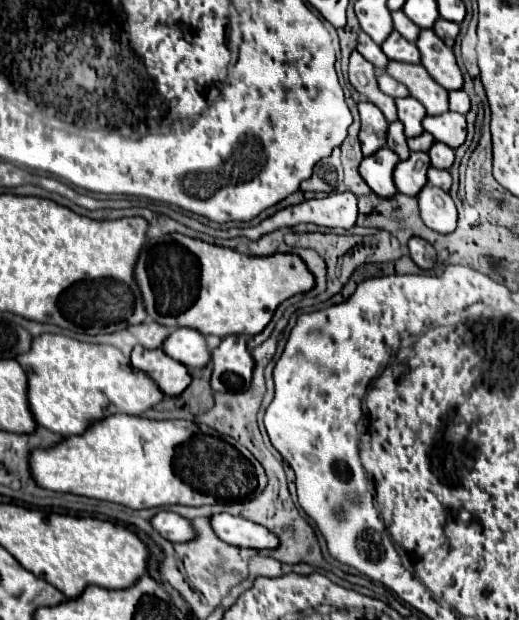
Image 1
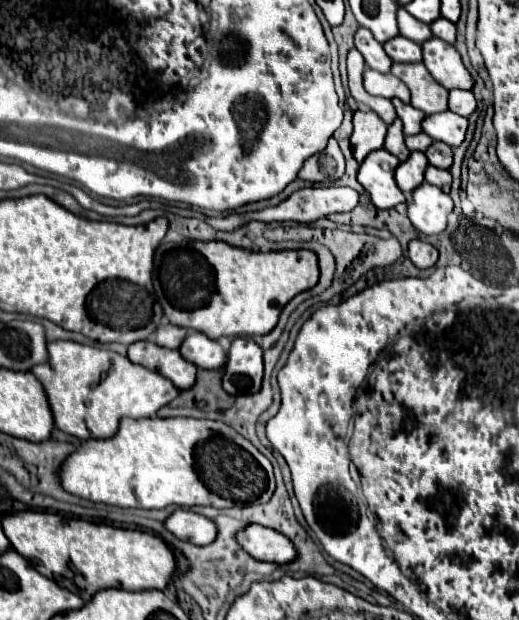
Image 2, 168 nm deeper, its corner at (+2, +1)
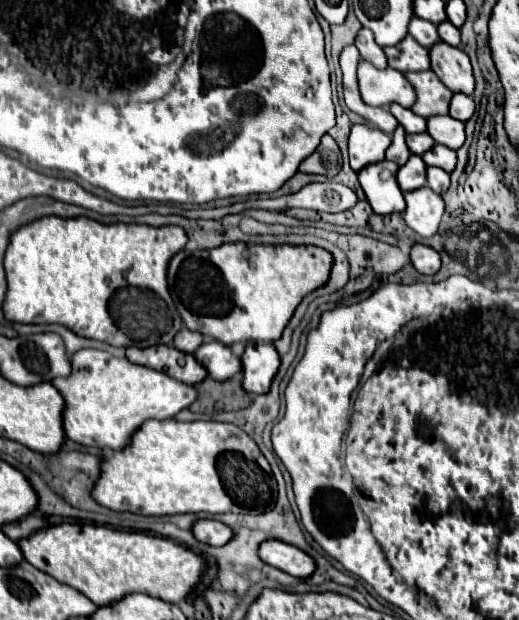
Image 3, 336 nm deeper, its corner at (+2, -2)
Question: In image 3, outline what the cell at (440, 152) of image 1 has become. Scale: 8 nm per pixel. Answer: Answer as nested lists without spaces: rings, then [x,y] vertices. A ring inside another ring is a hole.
[[[434,145],[428,153],[422,155],[424,163],[426,165],[432,165],[432,167],[440,167],[448,173],[452,173],[452,169],[456,167],[456,151],[444,147],[444,145]]]

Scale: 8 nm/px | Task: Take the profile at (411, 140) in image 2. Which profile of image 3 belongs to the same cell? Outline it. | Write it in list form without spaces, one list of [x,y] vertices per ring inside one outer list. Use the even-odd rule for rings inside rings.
[[[428,133],[406,135],[406,143],[408,143],[410,151],[412,151],[412,153],[416,153],[416,155],[426,153],[426,151],[428,151],[428,149],[432,149],[432,145],[434,145],[434,141],[432,141],[432,137],[430,137]]]

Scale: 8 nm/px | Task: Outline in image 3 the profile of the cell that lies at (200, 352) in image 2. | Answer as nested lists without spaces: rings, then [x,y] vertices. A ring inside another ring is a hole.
[[[206,341],[204,345],[200,345],[194,357],[206,367],[208,375],[216,381],[228,381],[242,369],[240,357],[234,355],[230,347],[218,341]]]

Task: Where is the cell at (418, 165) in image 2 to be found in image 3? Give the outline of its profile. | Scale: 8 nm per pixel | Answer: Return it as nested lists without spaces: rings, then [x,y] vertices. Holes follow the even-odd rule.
[[[412,155],[398,171],[398,185],[402,191],[420,189],[426,185],[426,165],[418,155]]]

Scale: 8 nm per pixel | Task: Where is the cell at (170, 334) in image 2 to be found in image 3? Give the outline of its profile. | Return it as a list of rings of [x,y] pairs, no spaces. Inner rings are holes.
[[[186,327],[174,337],[174,347],[184,351],[184,353],[194,353],[202,343],[204,343],[204,335],[194,333],[194,331],[186,329]]]

